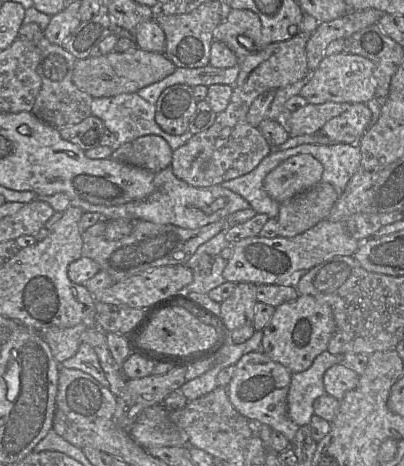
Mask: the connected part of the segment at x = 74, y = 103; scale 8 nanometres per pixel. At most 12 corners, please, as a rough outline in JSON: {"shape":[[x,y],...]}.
{"shape":[[34,22],[18,39],[40,50],[42,85],[31,112],[57,129],[91,116],[72,80],[77,58]]}

